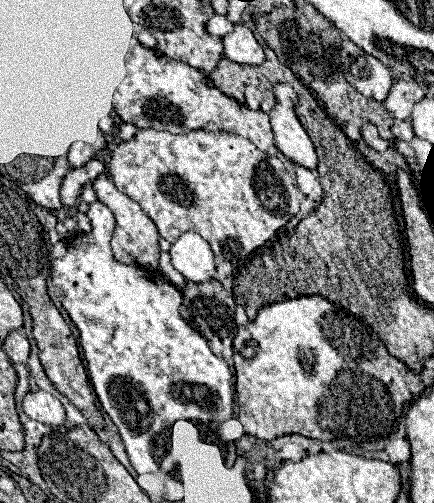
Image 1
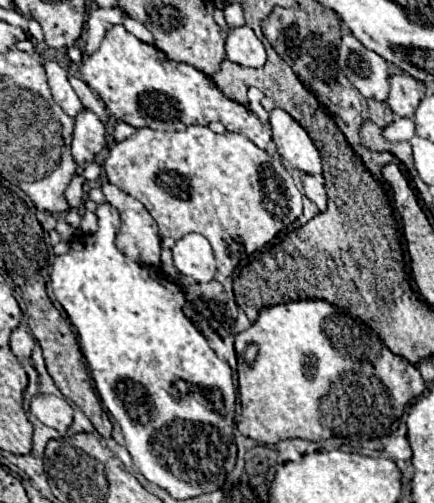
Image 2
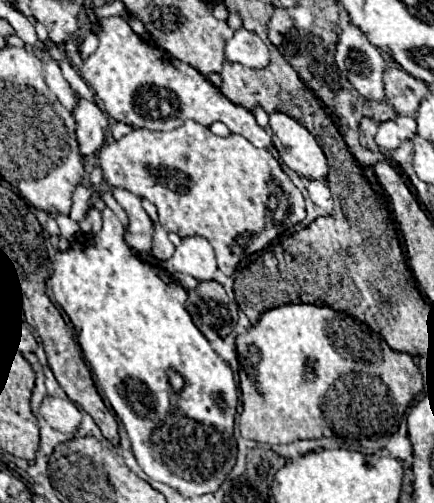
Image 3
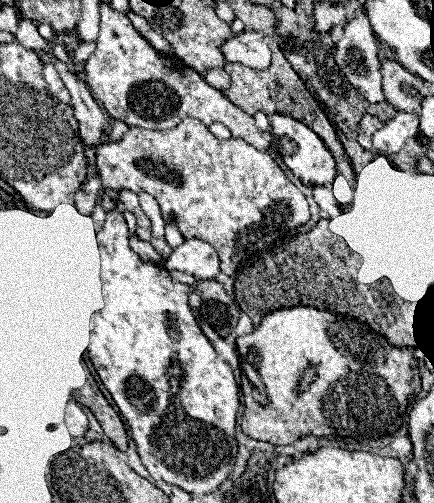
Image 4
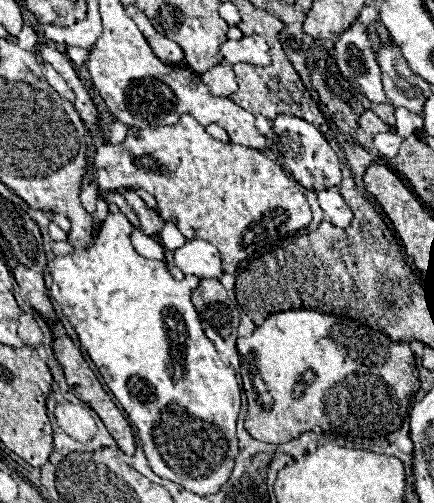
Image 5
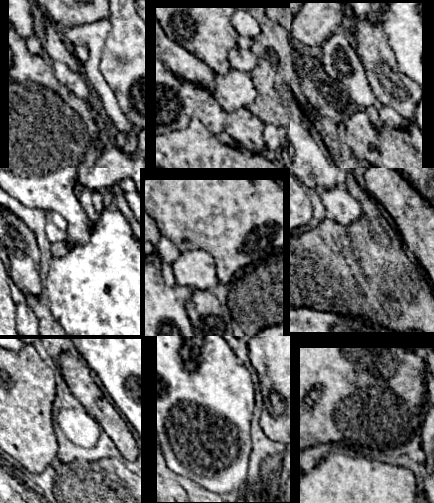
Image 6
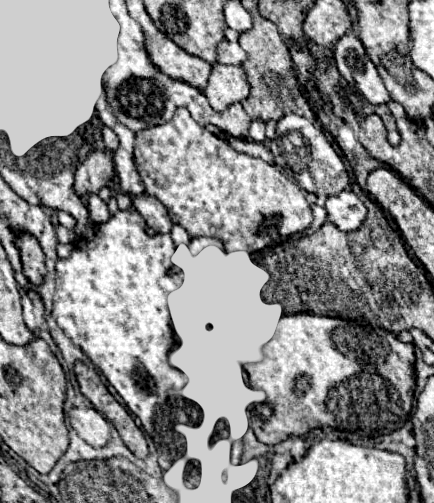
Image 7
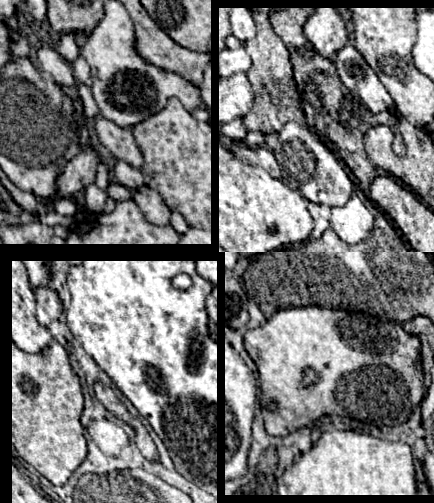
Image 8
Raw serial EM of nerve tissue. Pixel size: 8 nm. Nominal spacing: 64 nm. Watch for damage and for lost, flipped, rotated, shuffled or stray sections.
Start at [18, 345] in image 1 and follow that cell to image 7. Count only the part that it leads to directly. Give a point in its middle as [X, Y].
[34, 307]

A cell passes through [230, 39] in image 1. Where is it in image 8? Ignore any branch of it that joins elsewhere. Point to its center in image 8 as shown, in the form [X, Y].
[230, 62]

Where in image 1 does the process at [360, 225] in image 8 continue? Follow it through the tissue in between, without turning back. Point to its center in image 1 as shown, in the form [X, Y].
[307, 179]

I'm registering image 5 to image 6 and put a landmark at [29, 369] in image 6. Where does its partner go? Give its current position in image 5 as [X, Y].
[33, 365]

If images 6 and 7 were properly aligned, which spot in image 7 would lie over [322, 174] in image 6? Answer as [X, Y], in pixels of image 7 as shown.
[322, 178]

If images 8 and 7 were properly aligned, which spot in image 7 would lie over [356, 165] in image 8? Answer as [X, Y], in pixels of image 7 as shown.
[354, 157]

